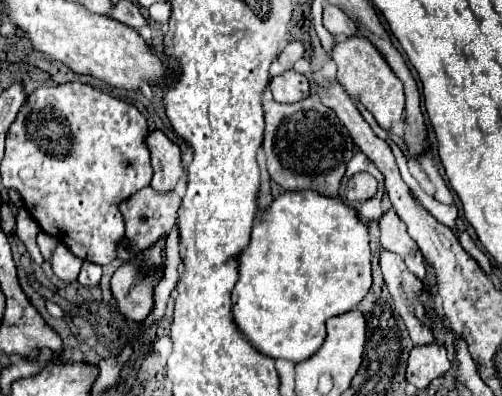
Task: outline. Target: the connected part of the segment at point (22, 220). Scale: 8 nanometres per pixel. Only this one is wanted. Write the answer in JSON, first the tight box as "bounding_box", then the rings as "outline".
{"bounding_box":[16,207,44,265],"outline":[[[16,207],[16,231],[18,231],[18,237],[20,241],[26,245],[26,249],[30,251],[32,259],[42,265],[44,263],[44,257],[40,255],[38,251],[38,245],[36,245],[36,235],[40,231],[40,227],[36,225],[36,221],[28,215],[28,211],[24,211],[24,207]]]}

